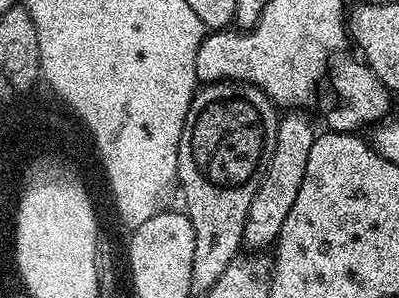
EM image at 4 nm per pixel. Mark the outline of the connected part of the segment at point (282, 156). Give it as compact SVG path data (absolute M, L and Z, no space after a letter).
M287 112L280 117L273 156L249 204L249 216L245 216L244 247L255 252L263 252L274 247L275 239L281 232L281 224L285 224L285 216L289 216L289 211L297 201L301 180L305 180L305 164L309 161L309 148L313 148L313 140L316 137L317 129L315 130L307 112Z

